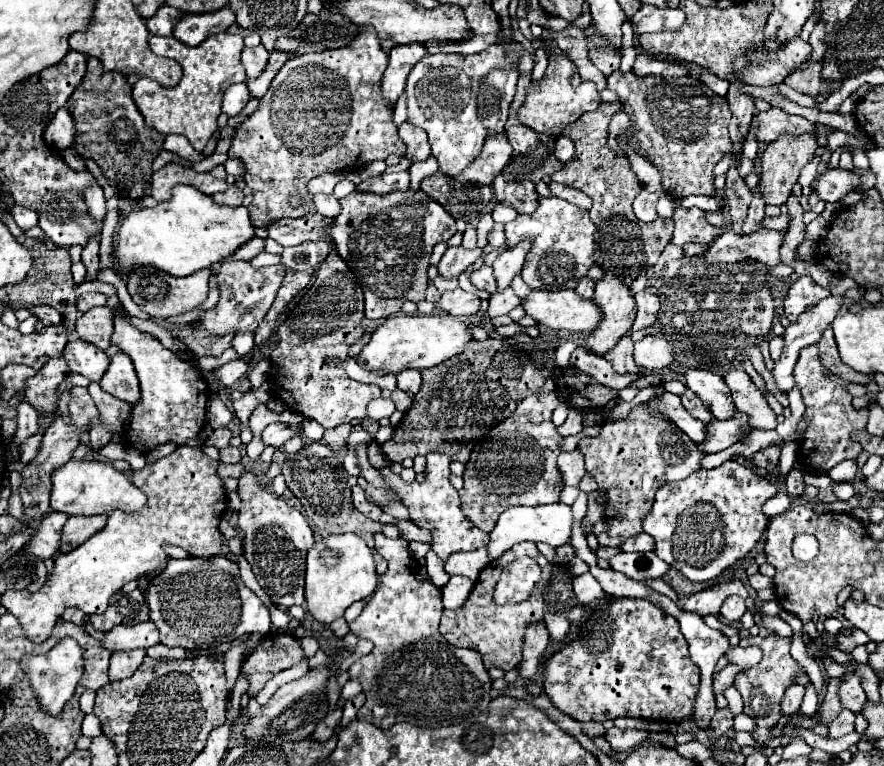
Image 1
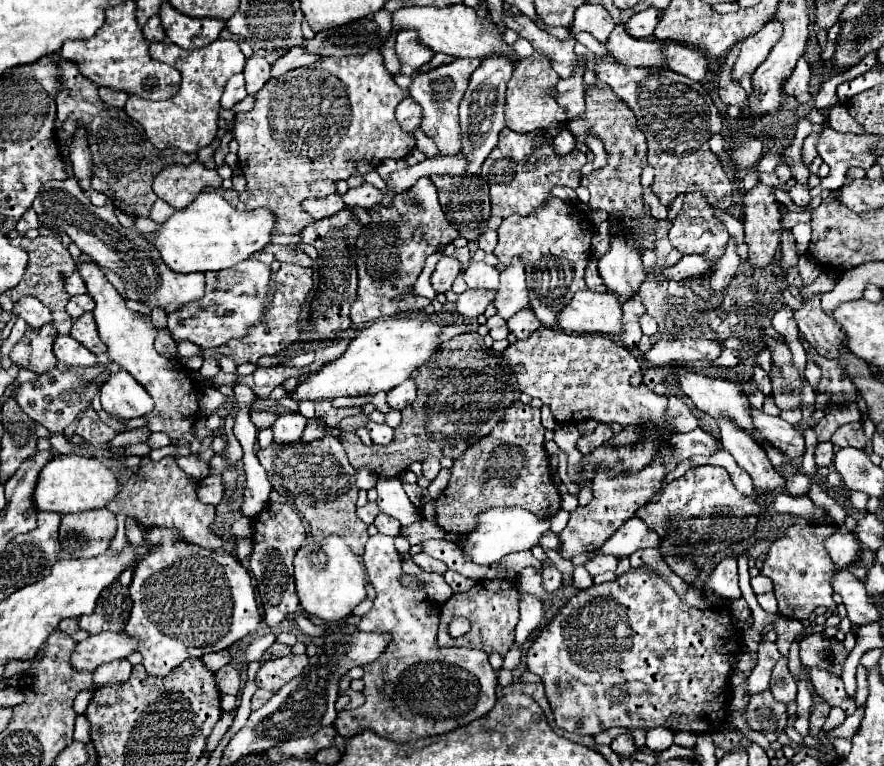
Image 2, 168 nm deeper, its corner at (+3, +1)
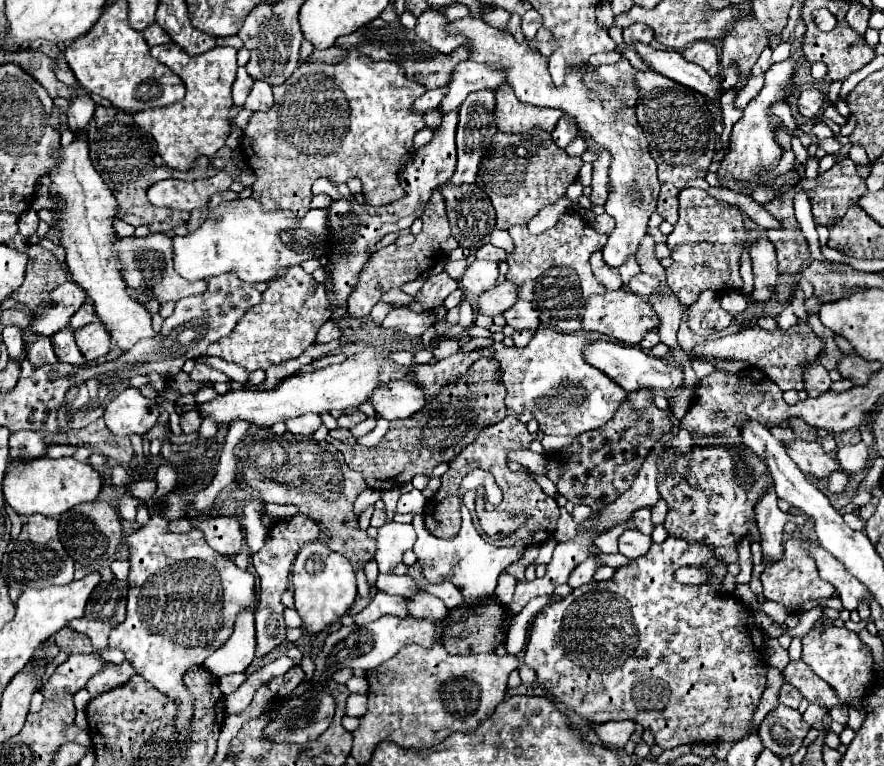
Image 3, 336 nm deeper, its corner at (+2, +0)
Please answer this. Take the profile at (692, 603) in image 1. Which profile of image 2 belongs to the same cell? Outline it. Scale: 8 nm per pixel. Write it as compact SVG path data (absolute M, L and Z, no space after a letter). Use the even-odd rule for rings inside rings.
M734 556L724 558L714 568L714 572L708 576L706 582L712 588L712 592L718 594L718 596L722 596L722 598L734 600L734 598L742 596L740 586L738 586L738 566L736 566L736 558Z

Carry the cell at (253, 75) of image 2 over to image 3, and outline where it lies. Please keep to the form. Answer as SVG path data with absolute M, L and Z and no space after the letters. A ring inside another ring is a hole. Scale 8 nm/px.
M255 81L247 101L245 101L245 109L251 111L267 111L273 105L273 93L271 93L271 85L263 83L263 81Z

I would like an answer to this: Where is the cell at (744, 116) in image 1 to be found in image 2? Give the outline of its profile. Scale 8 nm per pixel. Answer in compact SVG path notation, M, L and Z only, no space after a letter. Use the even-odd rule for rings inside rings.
M772 18L756 34L740 42L740 56L738 62L734 64L732 76L740 80L744 74L752 74L766 60L766 56L780 40L780 36L782 36L782 24L776 18Z

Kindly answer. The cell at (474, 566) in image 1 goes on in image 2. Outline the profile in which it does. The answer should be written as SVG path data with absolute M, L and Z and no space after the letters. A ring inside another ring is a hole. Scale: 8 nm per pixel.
M421 552L412 557L412 560L418 565L421 569L429 573L437 573L444 575L447 571L447 566L439 560L428 556L426 553Z

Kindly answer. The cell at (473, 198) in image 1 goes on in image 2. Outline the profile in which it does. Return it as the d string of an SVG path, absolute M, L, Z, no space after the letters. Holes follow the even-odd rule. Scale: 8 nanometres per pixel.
M462 174L462 176L430 176L430 180L438 186L438 196L442 210L448 218L448 222L464 236L468 242L478 240L488 230L488 218L490 218L490 198L486 194L486 182L482 176Z

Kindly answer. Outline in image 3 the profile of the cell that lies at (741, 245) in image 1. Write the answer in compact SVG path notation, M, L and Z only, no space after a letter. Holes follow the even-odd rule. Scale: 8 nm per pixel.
M639 273L637 277L633 277L627 285L633 293L639 293L639 295L651 295L659 289L659 279L653 277L653 275L647 275L647 273Z

